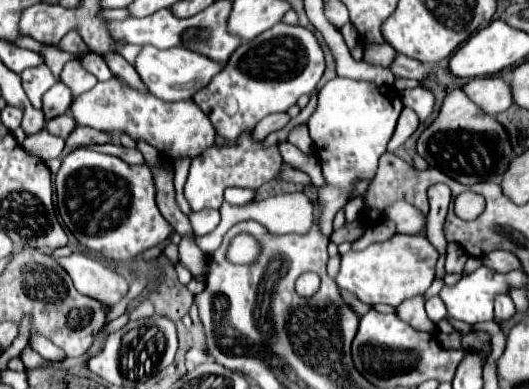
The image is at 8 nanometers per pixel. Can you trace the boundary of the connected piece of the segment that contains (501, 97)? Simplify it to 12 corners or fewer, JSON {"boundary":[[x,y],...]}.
{"boundary":[[500,76],[474,78],[462,92],[486,114],[512,106]]}

